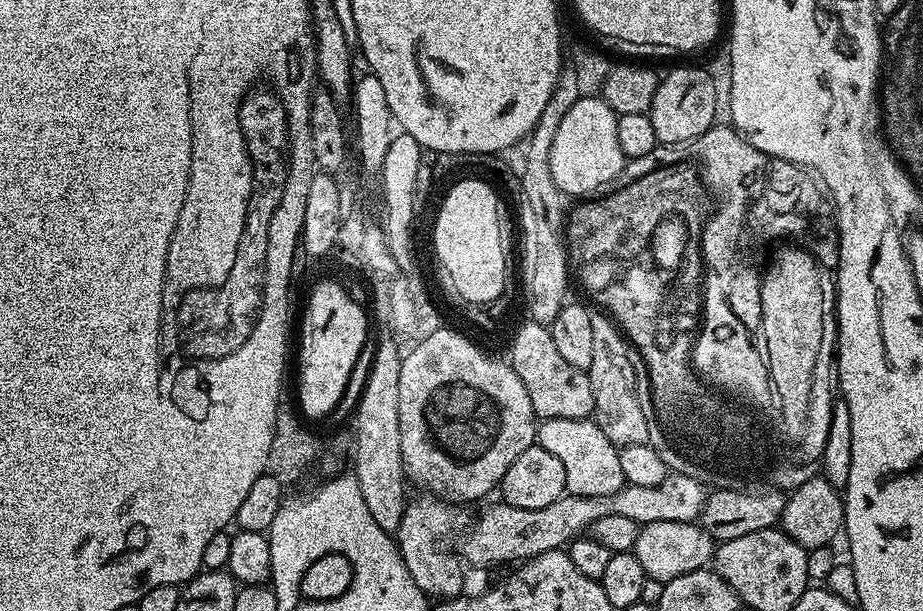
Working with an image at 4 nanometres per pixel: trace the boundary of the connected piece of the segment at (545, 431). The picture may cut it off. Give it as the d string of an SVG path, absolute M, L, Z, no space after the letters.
M578 418L541 419L536 429L536 444L542 450L550 450L566 469L566 489L574 496L612 496L626 481L623 476L620 453L615 444L602 434L595 419Z

